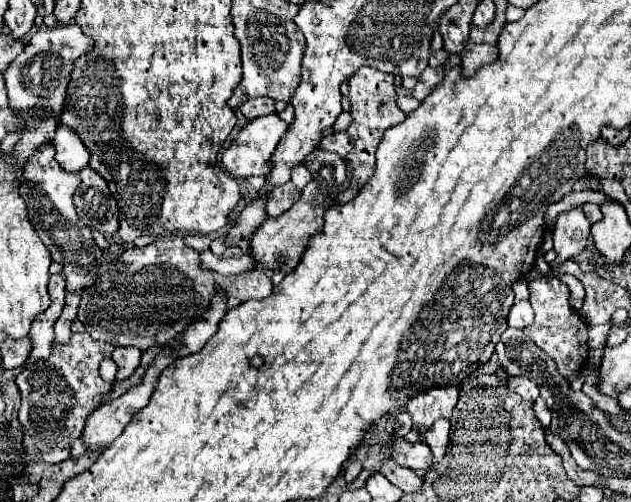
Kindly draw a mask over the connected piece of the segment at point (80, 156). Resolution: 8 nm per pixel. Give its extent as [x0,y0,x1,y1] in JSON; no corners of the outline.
[54,125,90,173]

